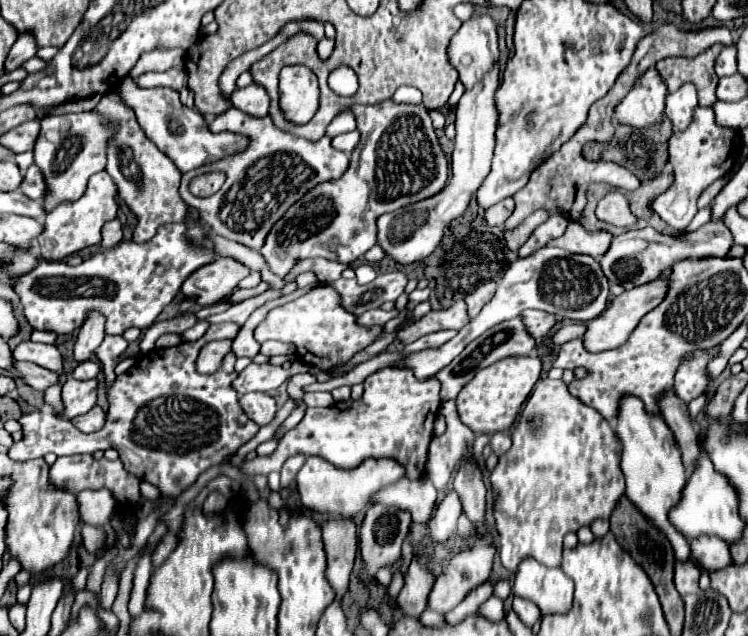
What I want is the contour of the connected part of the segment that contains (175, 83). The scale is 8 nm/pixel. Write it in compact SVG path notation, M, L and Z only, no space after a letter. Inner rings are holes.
M170 68L166 72L150 72L150 74L142 74L138 78L138 84L142 88L154 88L154 86L170 86L174 90L182 90L186 88L186 70L184 68Z

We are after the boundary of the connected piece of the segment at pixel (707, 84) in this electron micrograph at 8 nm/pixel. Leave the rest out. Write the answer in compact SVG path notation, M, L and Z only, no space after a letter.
M714 44L694 58L664 58L656 64L656 70L664 78L668 92L678 90L684 82L692 82L698 90L700 106L712 106L716 102L718 76L714 72L714 60L724 46Z

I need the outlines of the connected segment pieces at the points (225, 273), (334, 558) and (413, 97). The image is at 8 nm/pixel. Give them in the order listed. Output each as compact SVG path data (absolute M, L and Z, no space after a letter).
M216 258L212 264L206 264L190 274L182 284L182 292L184 296L198 296L198 306L210 306L230 296L238 282L248 274L250 270L240 262Z
M328 520L322 524L324 544L326 544L326 580L336 592L336 600L340 602L348 592L350 574L356 560L358 534L354 520Z
M402 86L394 92L394 102L408 102L408 104L420 104L422 94L412 86Z

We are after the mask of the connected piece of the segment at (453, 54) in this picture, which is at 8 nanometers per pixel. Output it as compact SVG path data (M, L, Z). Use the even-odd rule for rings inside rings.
M472 16L454 34L448 56L452 66L460 74L460 82L466 86L464 96L456 106L456 138L452 154L452 178L446 188L426 200L400 208L396 212L382 214L378 218L378 246L398 264L420 262L430 256L442 240L444 226L462 216L470 198L476 194L480 182L490 172L490 160L494 150L494 130L498 112L494 108L494 92L498 90L498 34L490 16Z

